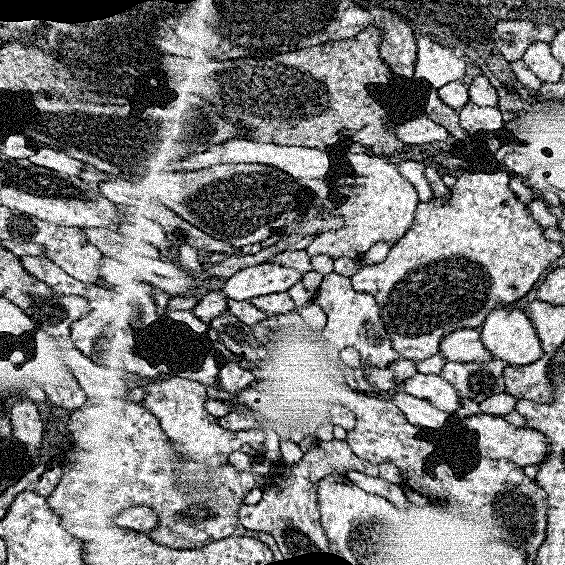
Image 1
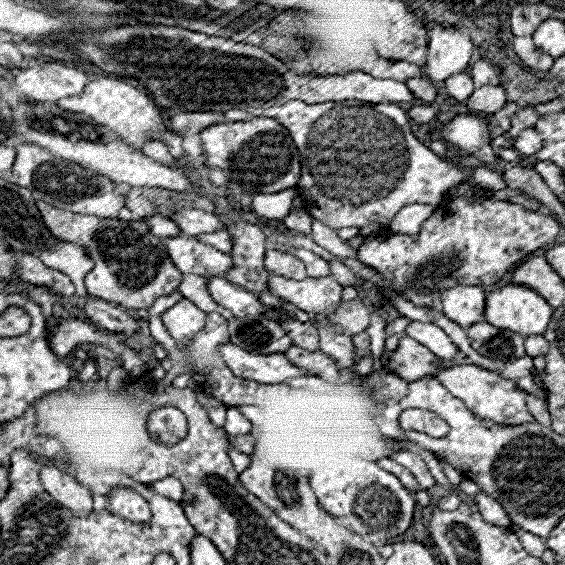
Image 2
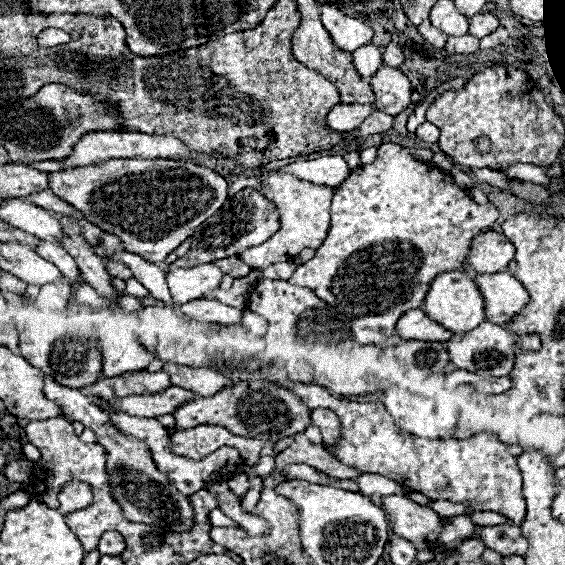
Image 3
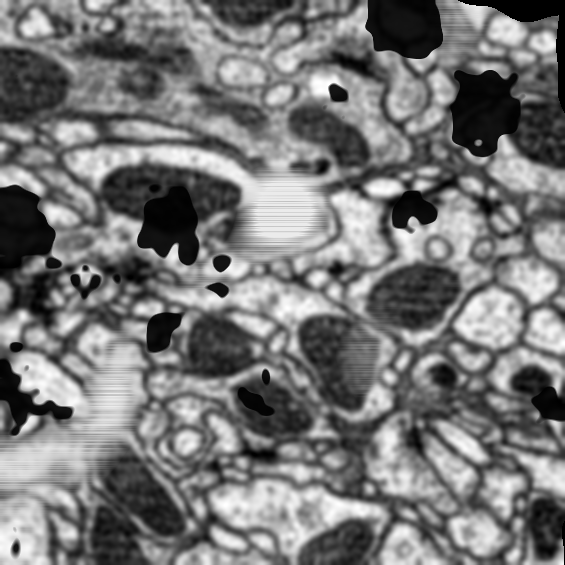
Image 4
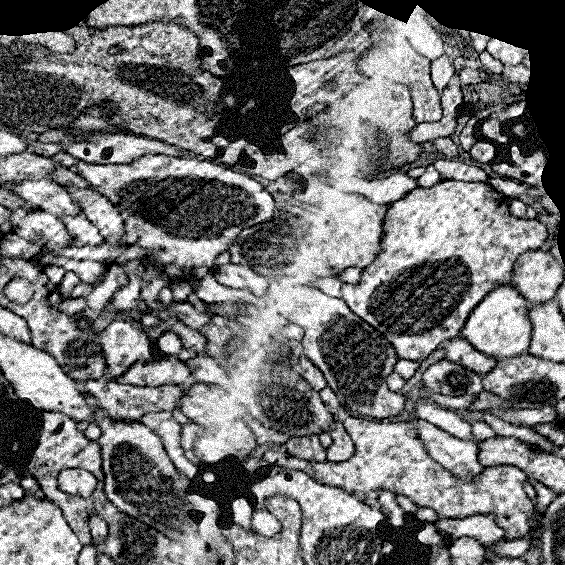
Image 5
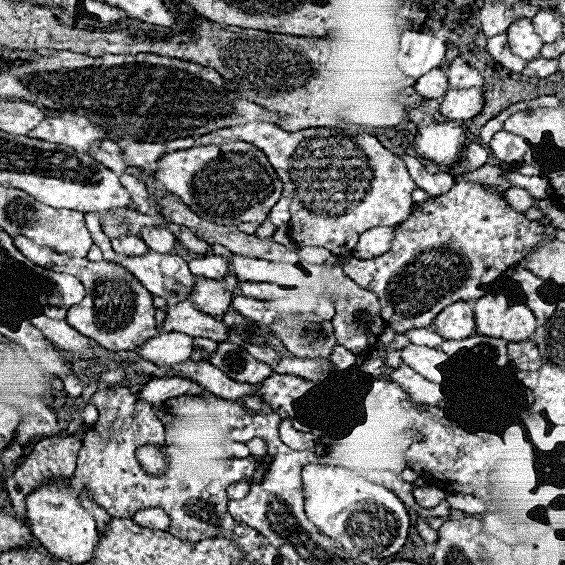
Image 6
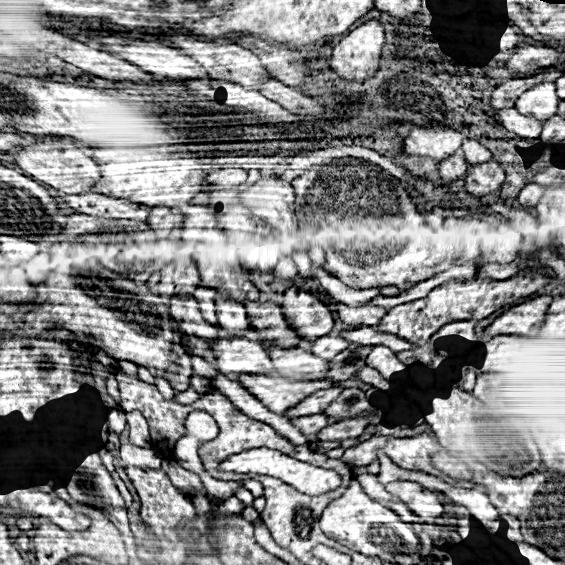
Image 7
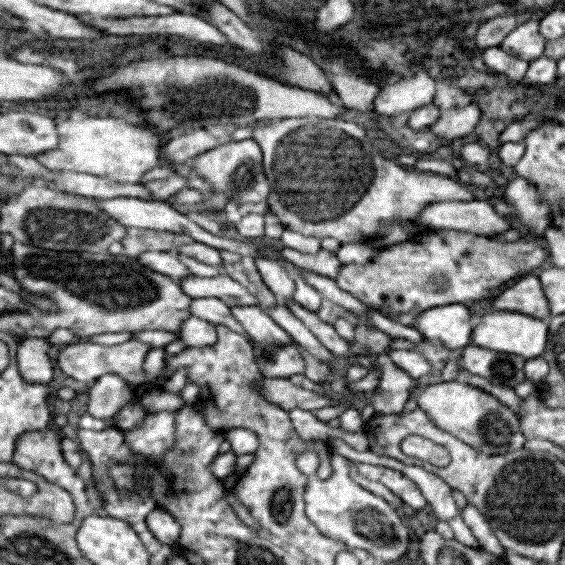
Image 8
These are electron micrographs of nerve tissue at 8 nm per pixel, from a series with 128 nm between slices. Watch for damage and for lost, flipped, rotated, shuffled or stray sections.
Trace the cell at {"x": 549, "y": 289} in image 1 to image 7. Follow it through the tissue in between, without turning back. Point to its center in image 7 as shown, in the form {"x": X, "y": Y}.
{"x": 564, "y": 318}

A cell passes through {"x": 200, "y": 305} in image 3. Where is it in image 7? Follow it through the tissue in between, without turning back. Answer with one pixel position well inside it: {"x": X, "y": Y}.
{"x": 310, "y": 318}

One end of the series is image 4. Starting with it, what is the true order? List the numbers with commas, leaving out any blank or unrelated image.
4, 5, 3, 1, 6, 2, 8, 7

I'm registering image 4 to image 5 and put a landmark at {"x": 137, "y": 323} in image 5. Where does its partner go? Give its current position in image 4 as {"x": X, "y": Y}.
{"x": 118, "y": 316}

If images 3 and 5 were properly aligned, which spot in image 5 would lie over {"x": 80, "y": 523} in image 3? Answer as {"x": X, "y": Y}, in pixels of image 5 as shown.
{"x": 77, "y": 513}

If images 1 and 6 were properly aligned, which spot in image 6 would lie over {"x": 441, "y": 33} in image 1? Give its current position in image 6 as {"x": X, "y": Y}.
{"x": 426, "y": 6}

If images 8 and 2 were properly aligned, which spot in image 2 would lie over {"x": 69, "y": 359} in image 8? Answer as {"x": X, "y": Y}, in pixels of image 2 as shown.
{"x": 91, "y": 322}

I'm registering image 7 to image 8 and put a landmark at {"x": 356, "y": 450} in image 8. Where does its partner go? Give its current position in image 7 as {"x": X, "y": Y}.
{"x": 374, "y": 468}

